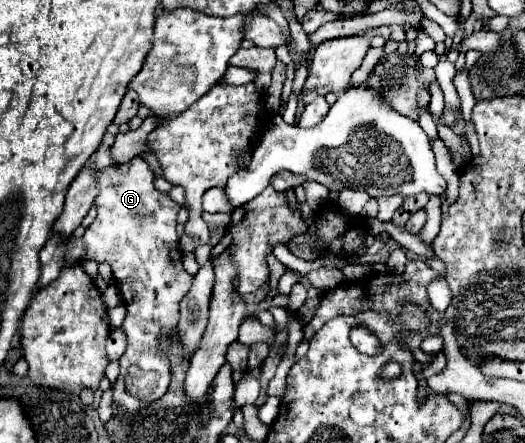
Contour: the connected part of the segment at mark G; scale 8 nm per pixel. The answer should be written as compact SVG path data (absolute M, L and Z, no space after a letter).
M132 159L94 173L100 193L96 195L98 215L86 233L66 243L66 267L80 261L108 263L114 283L124 299L126 319L122 331L128 339L126 353L118 359L120 375L112 385L114 415L124 411L128 417L142 407L160 399L170 385L170 361L160 347L160 335L172 337L178 325L178 303L190 291L194 275L190 275L180 255L176 213L180 205L154 187L154 175L144 159Z

